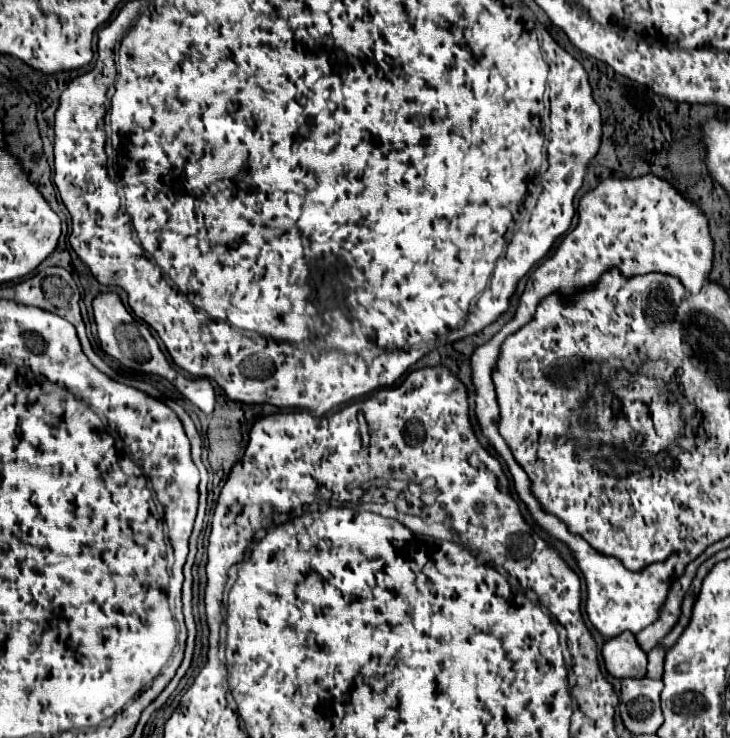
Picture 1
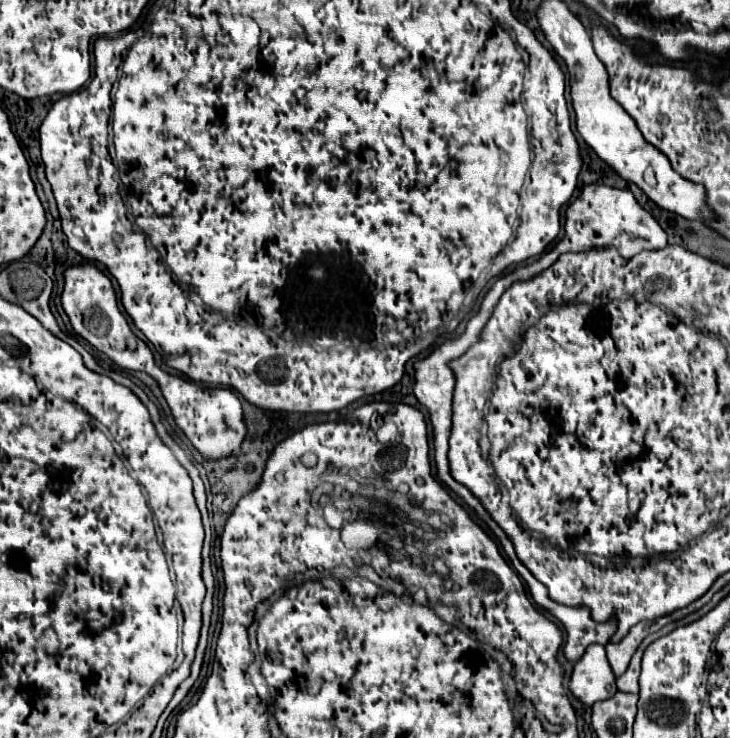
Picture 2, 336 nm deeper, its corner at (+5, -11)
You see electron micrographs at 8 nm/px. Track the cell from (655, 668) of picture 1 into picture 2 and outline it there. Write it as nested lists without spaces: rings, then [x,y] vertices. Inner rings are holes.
[[[647,637],[647,639],[639,645],[637,653],[633,655],[633,659],[631,659],[631,663],[629,663],[629,669],[627,669],[621,677],[617,677],[617,689],[619,689],[619,691],[625,691],[625,693],[639,693],[641,657],[643,657],[643,649],[645,649],[651,641],[653,641],[653,637]]]

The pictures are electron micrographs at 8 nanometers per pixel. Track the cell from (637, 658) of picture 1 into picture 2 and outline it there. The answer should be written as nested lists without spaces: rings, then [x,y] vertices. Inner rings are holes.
[[[591,645],[585,655],[575,663],[569,689],[589,707],[595,701],[603,701],[615,695],[615,675],[609,667],[609,661],[605,659],[603,645]]]

